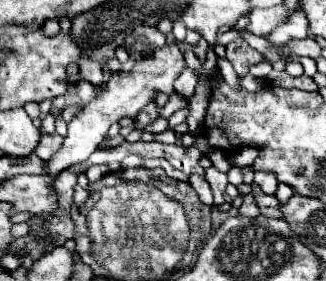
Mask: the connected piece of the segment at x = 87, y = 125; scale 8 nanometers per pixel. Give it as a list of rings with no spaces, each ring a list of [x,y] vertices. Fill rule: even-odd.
[[[193,30],[187,32],[187,38],[185,42],[173,42],[173,44],[165,44],[163,48],[155,50],[155,56],[153,58],[147,58],[143,62],[137,62],[135,68],[131,72],[119,72],[115,76],[111,76],[107,80],[107,88],[105,92],[91,100],[89,104],[85,104],[85,110],[73,118],[69,122],[69,132],[63,140],[63,146],[57,154],[53,154],[51,160],[45,162],[47,170],[51,176],[57,176],[61,170],[73,166],[73,164],[83,164],[99,146],[99,142],[107,136],[107,130],[109,126],[113,126],[115,122],[119,122],[121,118],[129,116],[129,118],[135,118],[147,104],[153,102],[153,98],[157,96],[157,92],[165,92],[165,94],[173,94],[173,82],[179,78],[181,70],[185,68],[185,56],[181,52],[181,44],[191,44],[191,46],[197,46],[199,42],[199,34],[195,34]]]

